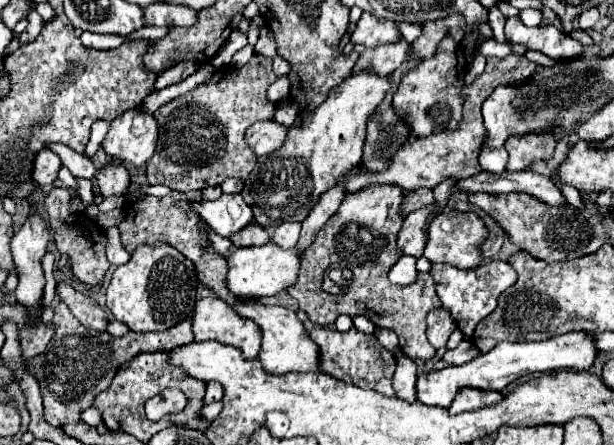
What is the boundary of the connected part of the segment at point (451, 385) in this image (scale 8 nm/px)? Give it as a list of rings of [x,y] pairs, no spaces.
[[[570,333],[570,335],[556,335],[554,339],[544,339],[537,342],[500,342],[494,351],[480,355],[464,365],[450,365],[440,371],[420,373],[416,381],[416,399],[424,405],[438,405],[438,407],[450,407],[450,403],[456,397],[456,391],[462,387],[478,387],[478,389],[492,389],[492,391],[504,391],[506,385],[514,379],[520,379],[524,375],[536,373],[536,371],[552,371],[552,369],[576,369],[584,371],[588,369],[598,351],[594,347],[594,337],[586,333]]]

